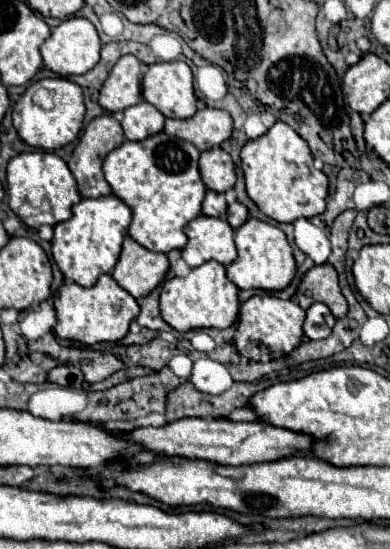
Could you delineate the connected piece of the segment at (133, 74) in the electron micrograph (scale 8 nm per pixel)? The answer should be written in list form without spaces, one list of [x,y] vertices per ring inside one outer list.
[[[131,54],[121,56],[99,92],[99,104],[107,112],[117,112],[141,102],[141,78],[141,62]]]

